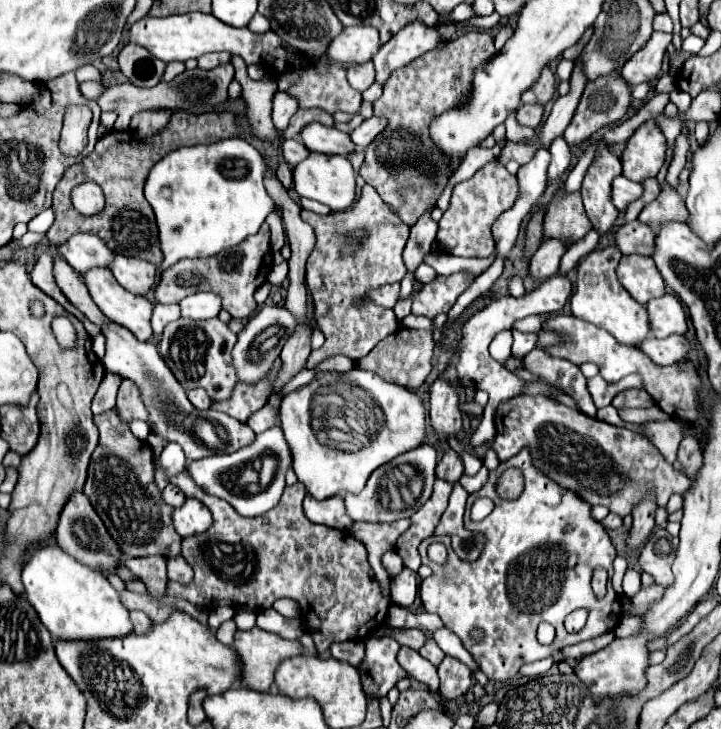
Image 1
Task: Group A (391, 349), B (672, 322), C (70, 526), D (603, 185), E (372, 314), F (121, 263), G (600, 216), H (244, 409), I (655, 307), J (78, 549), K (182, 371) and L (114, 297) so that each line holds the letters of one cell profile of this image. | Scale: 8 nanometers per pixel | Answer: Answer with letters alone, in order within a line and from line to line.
A
B I
C J
D G
E
F
H
K
L

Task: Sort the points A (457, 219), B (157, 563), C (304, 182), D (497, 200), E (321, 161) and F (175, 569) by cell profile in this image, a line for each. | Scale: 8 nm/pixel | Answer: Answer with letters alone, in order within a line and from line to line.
A D
B
C E
F

